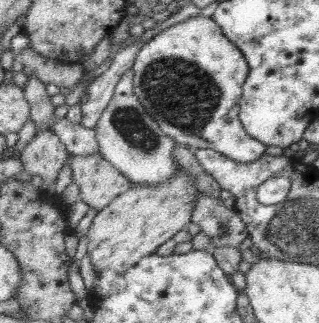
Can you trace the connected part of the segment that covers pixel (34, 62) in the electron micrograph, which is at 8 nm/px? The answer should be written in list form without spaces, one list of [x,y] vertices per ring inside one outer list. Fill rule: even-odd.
[[[29,46],[19,53],[23,64],[22,72],[27,77],[39,77],[45,85],[55,84],[71,89],[81,84],[86,77],[81,63],[62,63],[55,59],[45,58]]]

